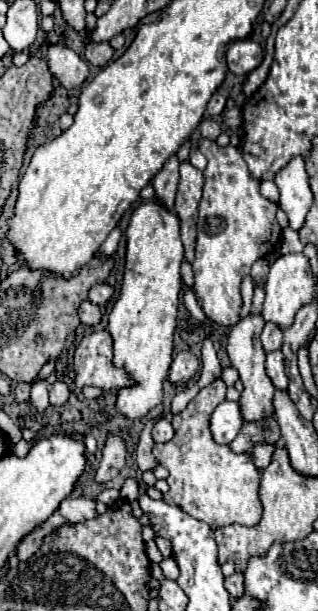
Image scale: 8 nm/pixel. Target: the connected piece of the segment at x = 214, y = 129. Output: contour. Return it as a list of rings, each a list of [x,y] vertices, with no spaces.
[[[206,118],[200,122],[200,134],[208,140],[216,140],[220,136],[220,124],[212,118]]]

